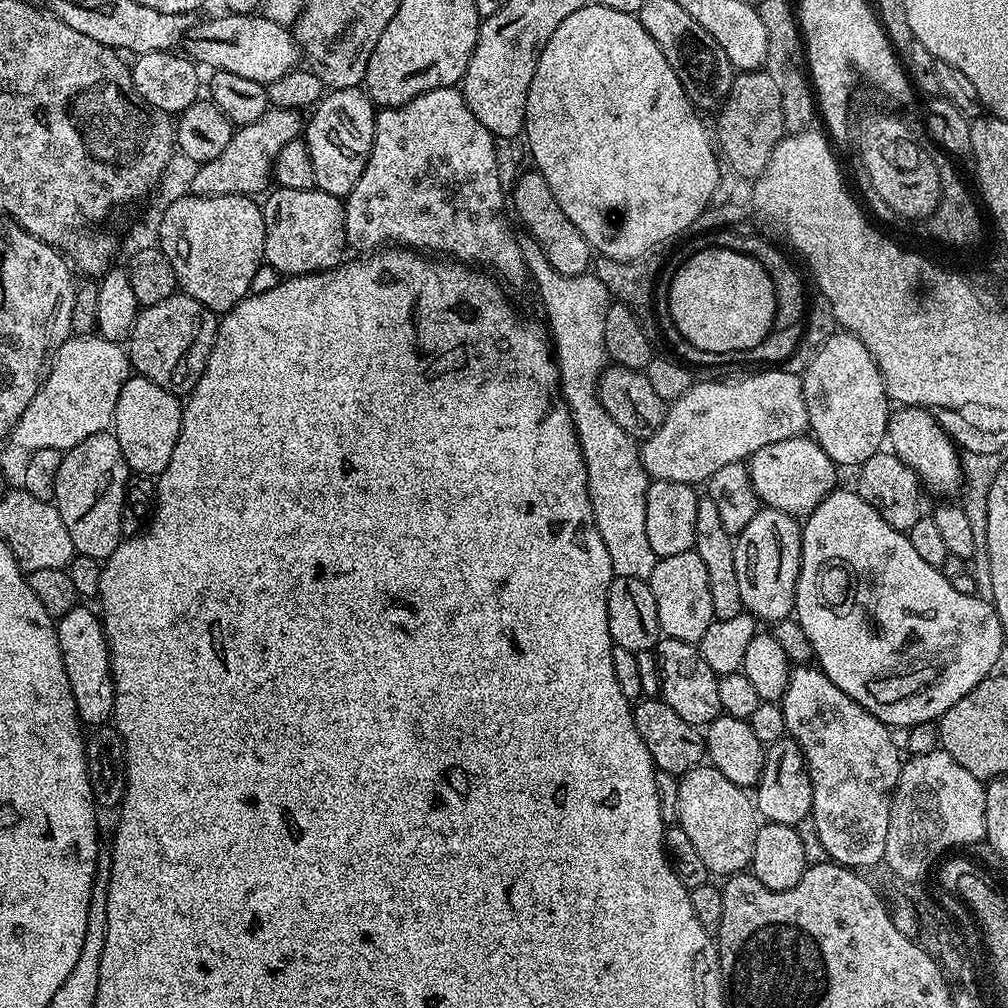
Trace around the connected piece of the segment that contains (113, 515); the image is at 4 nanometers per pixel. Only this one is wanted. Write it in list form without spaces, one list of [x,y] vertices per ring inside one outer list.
[[[111,431],[94,434],[64,453],[62,466],[58,466],[54,503],[79,555],[103,562],[114,554],[122,539],[122,506],[129,483],[128,463]]]

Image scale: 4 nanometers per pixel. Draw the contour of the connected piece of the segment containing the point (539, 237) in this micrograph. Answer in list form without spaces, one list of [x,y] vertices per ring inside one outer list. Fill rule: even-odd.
[[[529,170],[521,174],[520,181],[513,188],[511,185],[510,204],[511,207],[512,204],[516,207],[521,222],[528,227],[528,232],[532,235],[529,237],[539,244],[550,266],[554,266],[560,276],[583,276],[589,271],[594,260],[594,249],[586,242],[578,226],[574,226],[574,222],[570,222],[566,214],[562,214],[562,206],[554,202],[554,194],[540,172]]]

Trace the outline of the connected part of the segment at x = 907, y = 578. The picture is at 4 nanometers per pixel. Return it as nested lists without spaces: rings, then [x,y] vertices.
[[[843,486],[837,487],[824,501],[813,510],[811,514],[803,521],[802,531],[800,534],[800,573],[796,583],[796,606],[794,609],[794,619],[797,624],[802,626],[806,638],[812,647],[812,654],[815,663],[821,672],[838,686],[854,702],[858,702],[870,714],[874,714],[883,724],[891,726],[893,729],[907,730],[916,724],[930,724],[939,721],[954,702],[958,702],[978,682],[982,682],[987,676],[993,675],[996,659],[1000,656],[1000,651],[1004,648],[1006,633],[1002,630],[1000,619],[996,613],[995,607],[989,601],[983,600],[980,596],[971,596],[970,594],[958,594],[954,590],[951,579],[943,575],[941,569],[930,566],[919,556],[918,550],[914,550],[911,535],[907,532],[894,530],[866,498],[862,498],[859,491],[852,490],[847,492]]]

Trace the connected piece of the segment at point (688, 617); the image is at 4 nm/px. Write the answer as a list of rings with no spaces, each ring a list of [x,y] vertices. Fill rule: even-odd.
[[[694,550],[659,557],[647,581],[654,594],[654,602],[658,606],[661,633],[669,640],[699,645],[706,630],[714,623],[714,602],[710,599],[710,574],[706,574],[706,565],[702,562],[702,558],[698,558]]]

